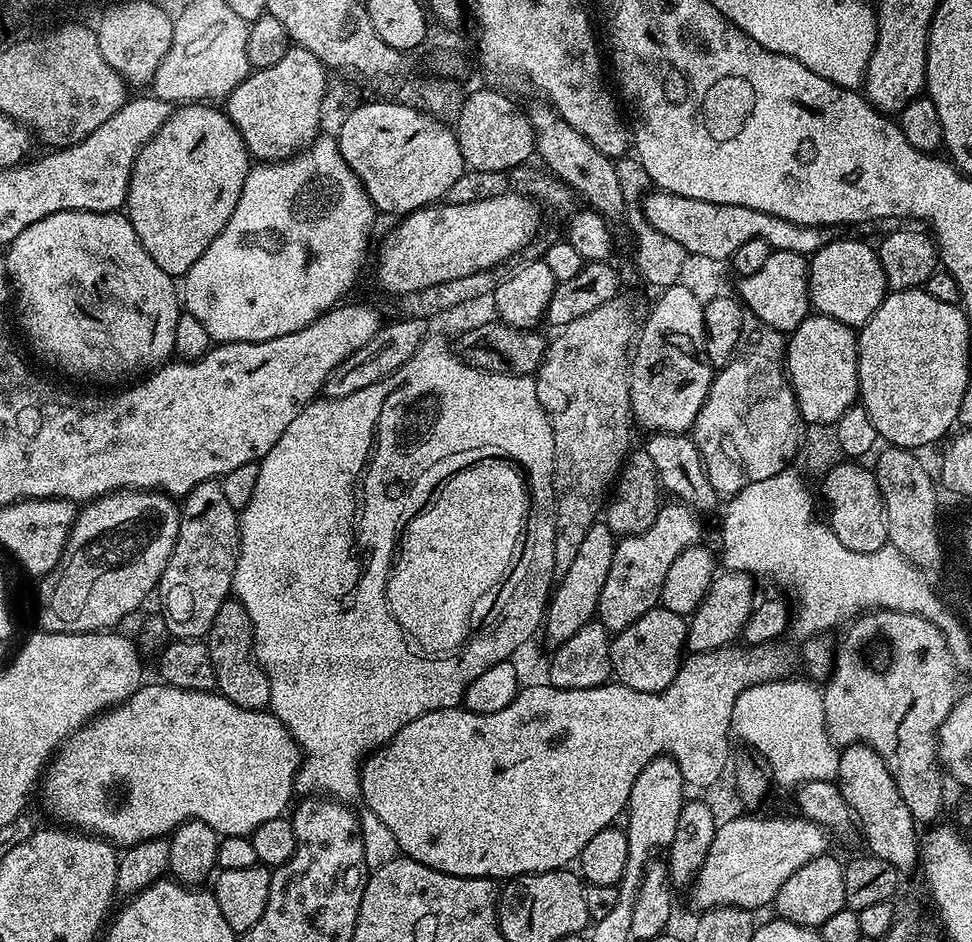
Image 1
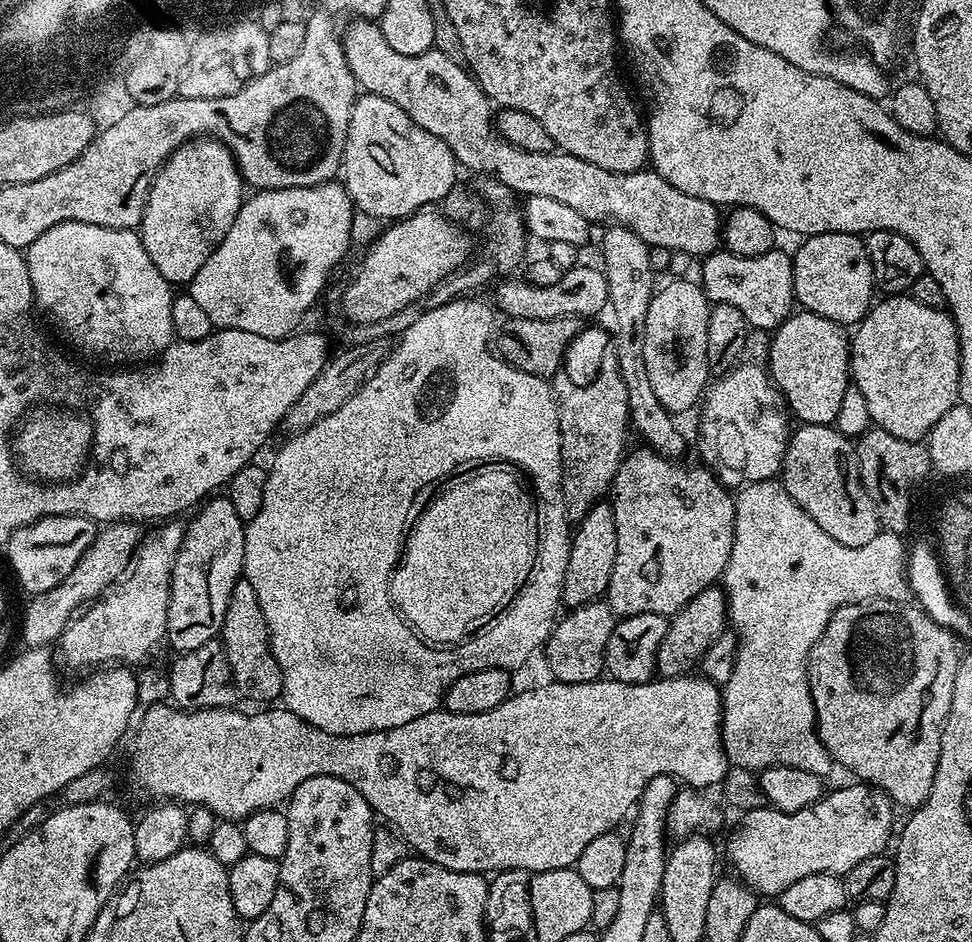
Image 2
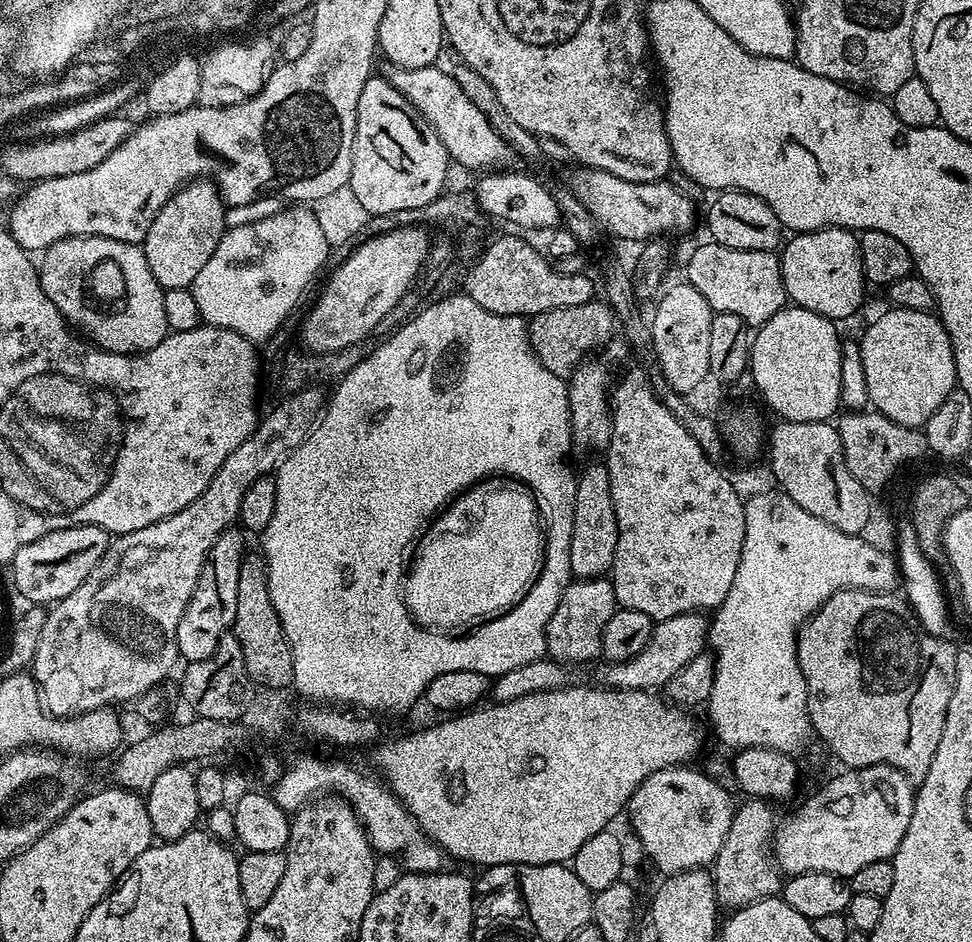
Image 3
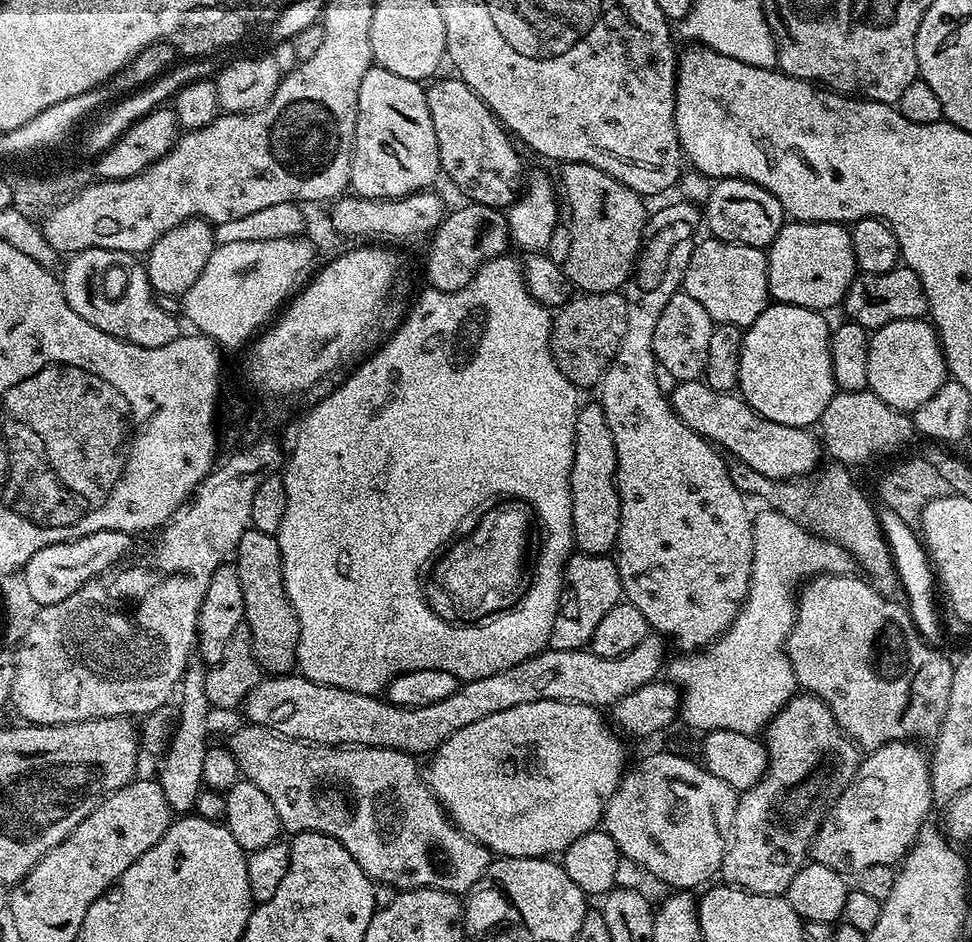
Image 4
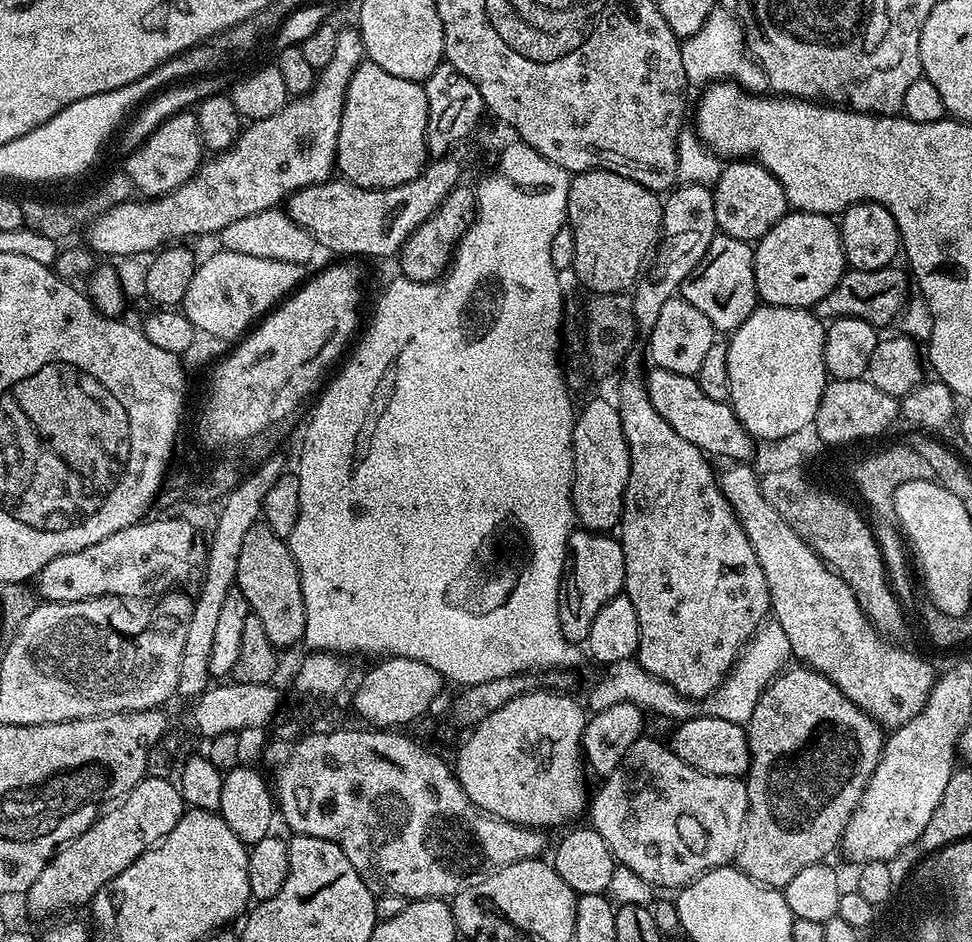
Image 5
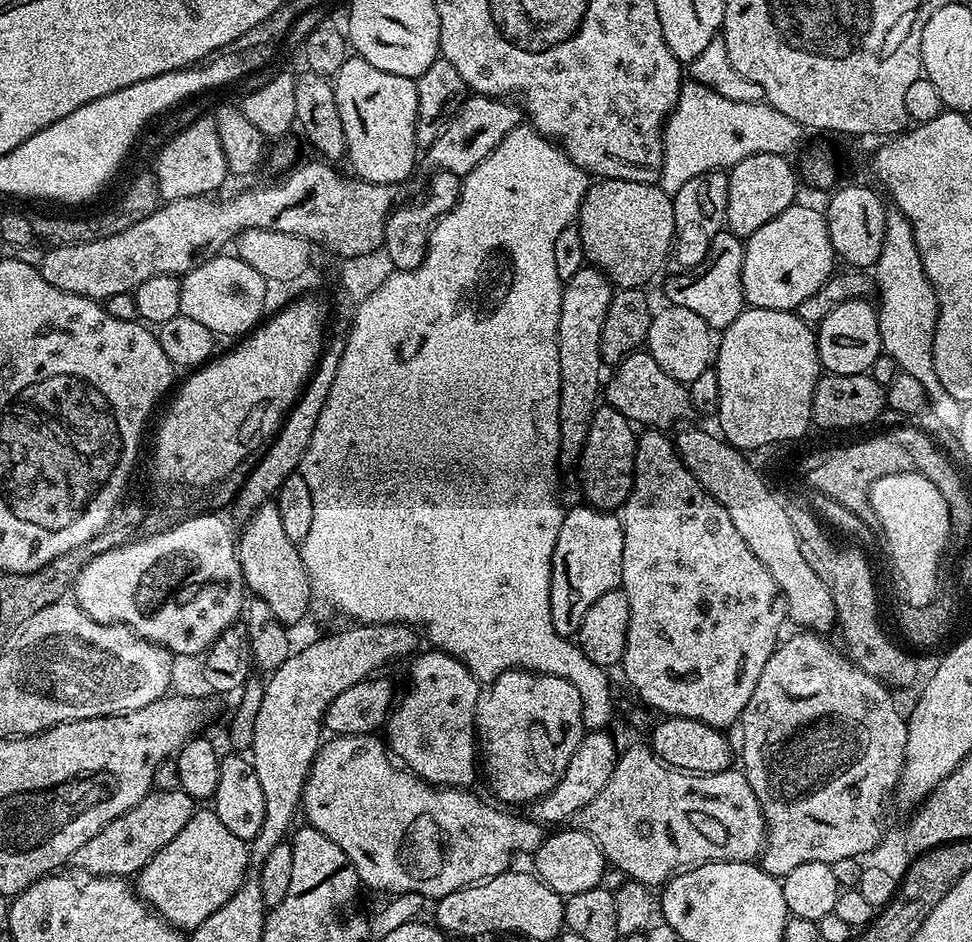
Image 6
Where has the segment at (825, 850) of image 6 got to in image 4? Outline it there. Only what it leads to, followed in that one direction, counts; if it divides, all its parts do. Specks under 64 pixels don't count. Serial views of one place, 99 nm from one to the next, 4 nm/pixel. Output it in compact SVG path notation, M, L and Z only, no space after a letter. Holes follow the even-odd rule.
M797 694L772 719L762 736L768 748L766 774L750 790L739 793L734 810L734 826L718 876L725 885L735 886L759 896L784 896L794 874L810 856L812 839L824 815L856 776L862 759L861 749L838 726L828 704L811 694Z

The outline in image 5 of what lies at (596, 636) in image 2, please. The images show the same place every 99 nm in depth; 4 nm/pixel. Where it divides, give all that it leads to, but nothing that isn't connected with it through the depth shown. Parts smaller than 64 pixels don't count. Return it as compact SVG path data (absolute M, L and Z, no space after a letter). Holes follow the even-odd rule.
M573 530L568 539L568 557L564 559L564 573L560 575L560 605L558 618L562 626L562 634L570 643L583 645L590 634L590 626L597 616L598 610L610 602L610 598L621 595L626 578L626 558L622 554L622 546L615 535L602 532Z

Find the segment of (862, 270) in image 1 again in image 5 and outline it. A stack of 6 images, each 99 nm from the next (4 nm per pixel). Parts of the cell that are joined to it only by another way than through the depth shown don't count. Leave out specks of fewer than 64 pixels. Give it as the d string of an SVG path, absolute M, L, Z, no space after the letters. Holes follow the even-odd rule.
M789 211L788 215L778 221L771 230L755 241L754 278L756 279L756 295L765 305L774 308L806 308L815 309L816 304L838 286L843 278L846 265L844 251L840 241L840 229L832 216L823 216L813 212Z

